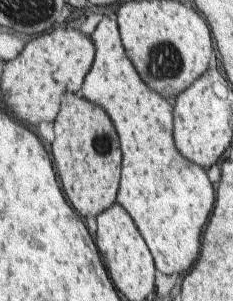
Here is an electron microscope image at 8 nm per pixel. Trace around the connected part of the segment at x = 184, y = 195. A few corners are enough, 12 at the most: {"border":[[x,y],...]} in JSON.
{"border":[[117,23],[91,35],[80,90],[123,154],[116,204],[156,272],[199,260],[215,189],[179,153],[175,113],[128,61]]}

